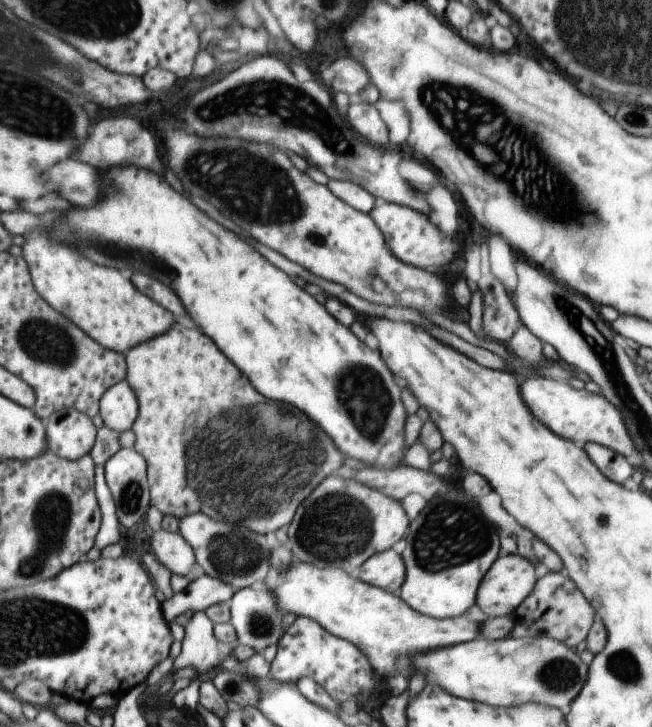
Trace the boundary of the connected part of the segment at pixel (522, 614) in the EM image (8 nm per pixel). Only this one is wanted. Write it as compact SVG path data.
M544 571L535 590L524 600L518 610L510 614L514 618L512 637L516 638L551 638L568 648L576 648L582 640L586 640L591 626L594 624L594 610L589 600L580 592L577 584L561 573Z

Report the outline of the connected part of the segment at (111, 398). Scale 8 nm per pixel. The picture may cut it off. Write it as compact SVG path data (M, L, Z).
M127 380L111 388L101 403L104 423L120 433L133 429L140 413L139 396Z

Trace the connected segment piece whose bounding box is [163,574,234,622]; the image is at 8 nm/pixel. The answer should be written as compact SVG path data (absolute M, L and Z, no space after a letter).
M202 575L191 581L184 591L178 592L163 602L164 614L168 622L174 622L176 616L184 612L205 612L212 605L231 602L234 594L230 587L219 578Z

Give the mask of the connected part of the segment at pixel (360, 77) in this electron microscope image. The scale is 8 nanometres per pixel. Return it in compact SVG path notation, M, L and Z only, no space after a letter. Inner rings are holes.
M340 58L332 64L336 80L332 84L332 93L346 92L350 96L360 94L368 84L370 84L370 76L368 72L352 58Z

